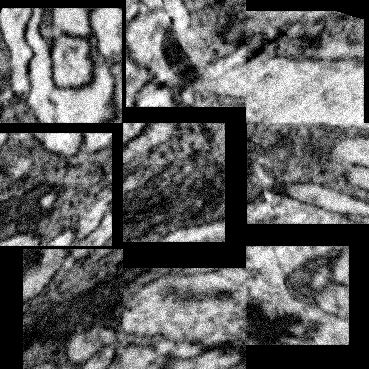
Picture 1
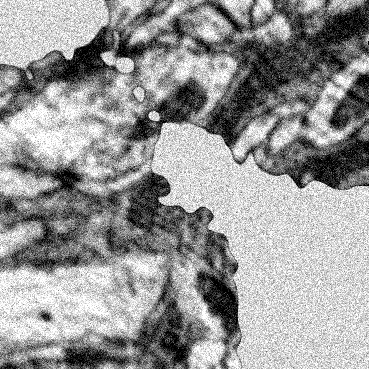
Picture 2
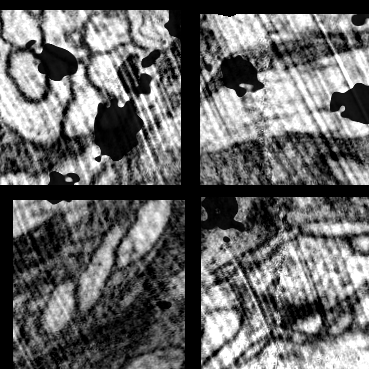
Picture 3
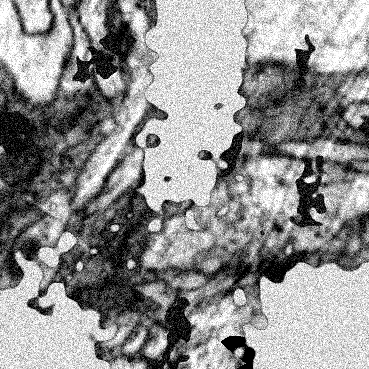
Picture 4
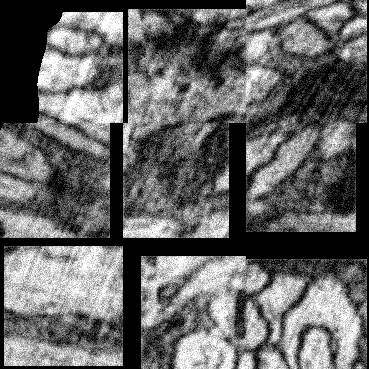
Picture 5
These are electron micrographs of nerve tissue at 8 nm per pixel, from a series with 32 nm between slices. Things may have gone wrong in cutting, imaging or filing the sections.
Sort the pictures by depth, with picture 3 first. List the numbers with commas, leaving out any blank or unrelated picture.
3, 5, 4, 1, 2

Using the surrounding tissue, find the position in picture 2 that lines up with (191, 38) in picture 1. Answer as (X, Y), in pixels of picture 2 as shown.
(195, 299)

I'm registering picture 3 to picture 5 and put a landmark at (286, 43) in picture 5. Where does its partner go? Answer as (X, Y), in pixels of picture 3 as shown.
(179, 352)

